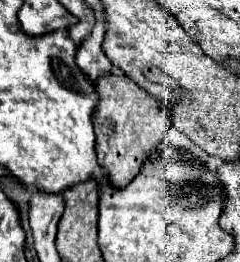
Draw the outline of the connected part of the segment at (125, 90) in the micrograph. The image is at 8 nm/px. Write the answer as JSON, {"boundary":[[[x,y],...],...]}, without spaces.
{"boundary":[[[115,75],[97,79],[95,87],[99,93],[99,103],[93,113],[93,127],[97,135],[95,151],[99,155],[99,165],[107,169],[111,187],[123,189],[141,171],[145,159],[157,149],[165,131],[171,127],[171,111],[147,95],[137,83]]]}

